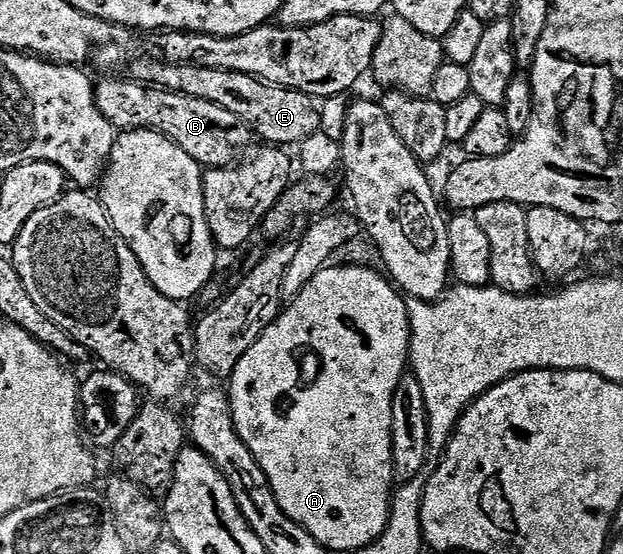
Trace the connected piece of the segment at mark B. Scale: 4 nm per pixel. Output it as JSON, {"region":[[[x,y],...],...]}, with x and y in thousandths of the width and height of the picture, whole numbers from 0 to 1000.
{"region":[[[209,141],[201,143],[159,143],[151,162],[161,206],[167,206],[167,213],[173,213],[186,235],[241,231],[263,242],[331,307],[374,298],[404,255],[401,226],[379,213],[372,199],[360,199],[360,191],[292,173],[286,166],[268,166],[263,159],[223,152]]]}

